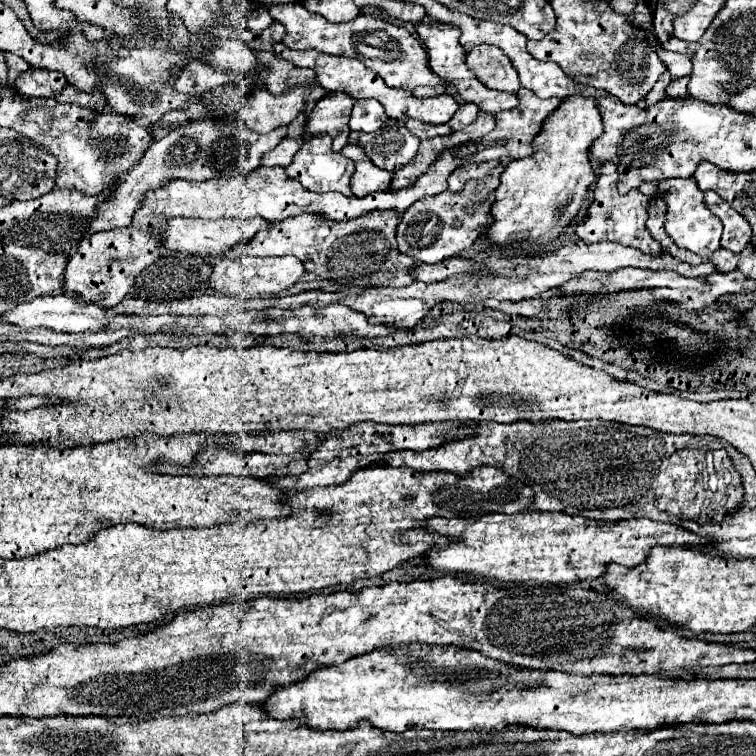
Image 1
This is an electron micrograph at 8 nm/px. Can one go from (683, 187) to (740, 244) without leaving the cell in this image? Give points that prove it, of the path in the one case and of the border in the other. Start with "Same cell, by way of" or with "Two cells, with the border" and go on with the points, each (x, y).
Two cells, with the border (704, 193), (707, 206), (711, 209), (711, 212), (715, 213), (715, 216), (721, 219), (724, 226), (720, 249)

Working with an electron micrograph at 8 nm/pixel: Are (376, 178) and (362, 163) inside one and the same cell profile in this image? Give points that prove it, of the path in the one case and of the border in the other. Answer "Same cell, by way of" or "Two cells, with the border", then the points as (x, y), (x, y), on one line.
Same cell, by way of (368, 172)

